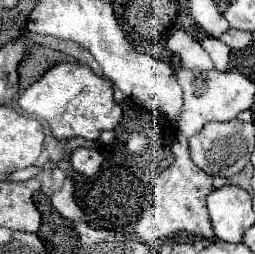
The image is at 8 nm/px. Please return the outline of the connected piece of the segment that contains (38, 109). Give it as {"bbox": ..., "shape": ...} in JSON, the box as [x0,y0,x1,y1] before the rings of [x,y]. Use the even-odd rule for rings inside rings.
{"bbox":[19,63,121,141],"shape":[[[59,63],[51,67],[35,85],[27,87],[19,99],[23,113],[33,117],[43,117],[55,139],[67,141],[73,137],[83,137],[87,141],[97,141],[107,129],[115,129],[121,123],[121,107],[113,101],[113,87],[109,79],[95,75],[87,65],[79,63]]]}

